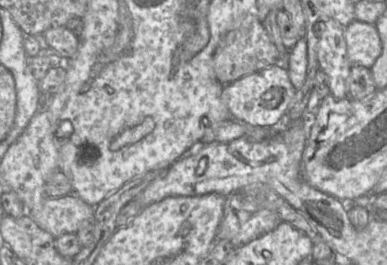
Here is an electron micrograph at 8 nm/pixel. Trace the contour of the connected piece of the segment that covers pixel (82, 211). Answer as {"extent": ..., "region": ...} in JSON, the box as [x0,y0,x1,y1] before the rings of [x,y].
{"extent":[25,193,94,238],"region":[[[75,193],[61,198],[45,199],[38,208],[34,208],[25,214],[29,214],[37,225],[55,238],[67,233],[76,233],[84,224],[93,221],[94,207],[87,204]]]}

